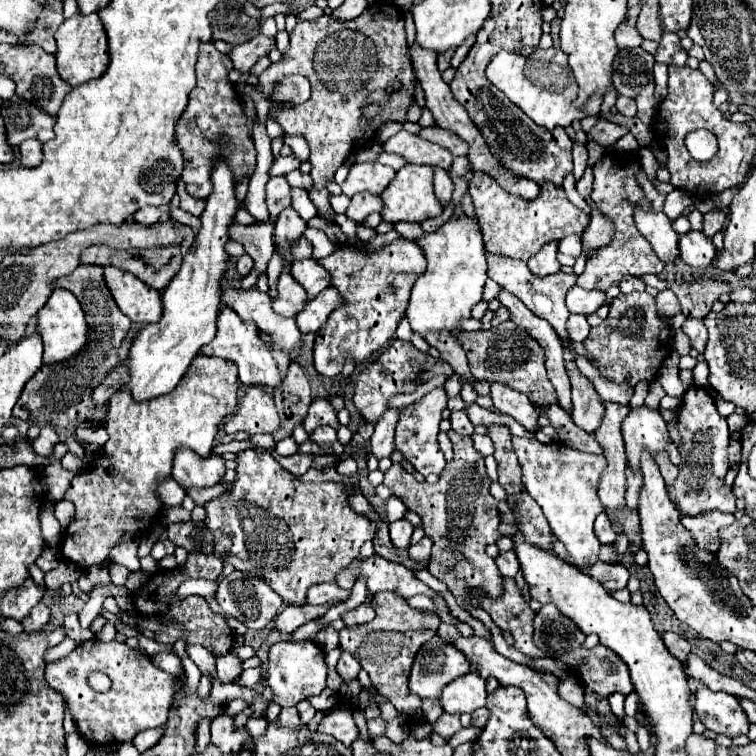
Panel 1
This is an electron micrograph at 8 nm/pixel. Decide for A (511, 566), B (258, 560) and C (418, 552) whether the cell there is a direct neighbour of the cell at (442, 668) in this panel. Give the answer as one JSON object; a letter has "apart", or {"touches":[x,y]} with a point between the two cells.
{"A":"apart","B":"apart","C":"apart"}

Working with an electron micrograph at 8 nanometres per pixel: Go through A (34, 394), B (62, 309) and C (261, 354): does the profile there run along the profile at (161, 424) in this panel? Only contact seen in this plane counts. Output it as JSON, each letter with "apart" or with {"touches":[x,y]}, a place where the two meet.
{"A":{"touches":[106,415]},"B":"apart","C":{"touches":[226,359]}}

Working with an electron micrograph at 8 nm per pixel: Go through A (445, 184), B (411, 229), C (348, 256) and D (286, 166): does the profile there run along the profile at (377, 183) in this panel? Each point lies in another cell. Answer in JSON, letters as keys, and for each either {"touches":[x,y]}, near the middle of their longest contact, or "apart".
{"A":"apart","B":"apart","C":"apart","D":"apart"}

